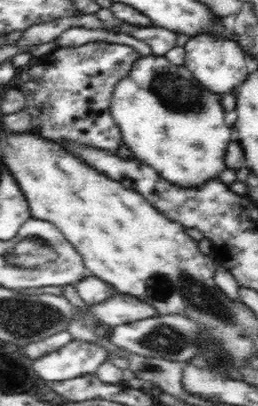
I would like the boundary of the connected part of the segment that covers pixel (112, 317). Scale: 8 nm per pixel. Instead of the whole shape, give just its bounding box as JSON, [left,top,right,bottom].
[94,293,158,329]

